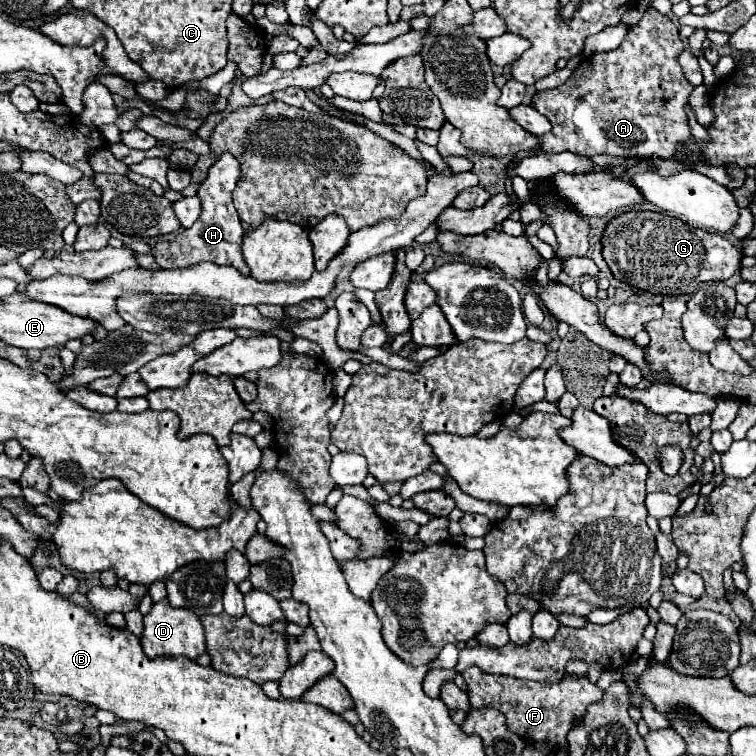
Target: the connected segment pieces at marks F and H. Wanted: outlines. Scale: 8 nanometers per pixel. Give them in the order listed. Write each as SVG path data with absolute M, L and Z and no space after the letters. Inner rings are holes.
M467 668L462 672L467 683L470 704L473 709L491 706L505 714L507 726L511 732L521 736L527 742L545 742L553 750L565 748L567 732L575 718L581 718L589 704L595 704L603 698L603 692L591 684L587 678L565 676L559 684L539 684L531 680L519 680L511 676L493 676L485 674L479 668Z
M225 152L221 160L217 160L209 168L207 180L199 186L197 196L201 198L201 206L203 206L199 220L191 228L179 232L173 240L159 240L151 246L151 254L161 268L167 270L187 268L199 262L215 262L223 266L235 266L237 270L245 270L243 256L241 256L241 240L245 232L241 228L241 220L231 200L231 192L237 184L237 178L239 178L239 162L229 152Z

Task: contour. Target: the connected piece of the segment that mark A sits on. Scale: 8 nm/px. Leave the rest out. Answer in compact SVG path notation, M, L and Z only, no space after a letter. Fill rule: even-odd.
M649 8L637 26L631 26L619 48L585 56L573 70L569 80L555 88L533 96L535 108L549 118L551 132L541 136L545 154L573 152L581 156L613 154L613 156L659 156L677 158L677 146L687 146L687 154L677 158L685 164L695 164L697 172L727 184L731 178L725 168L707 164L697 142L691 140L685 106L693 84L681 72L677 54L685 48L677 26L657 10Z

